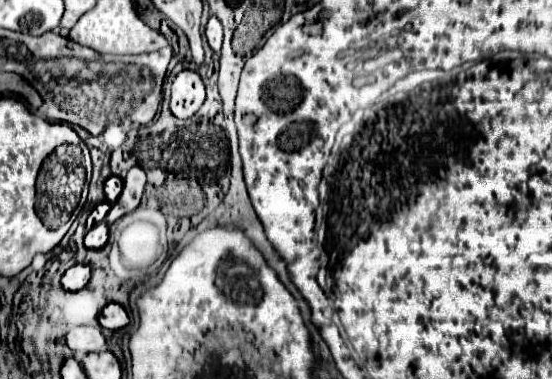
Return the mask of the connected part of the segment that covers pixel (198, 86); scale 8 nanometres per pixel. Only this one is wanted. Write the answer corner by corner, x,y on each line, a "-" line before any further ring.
183,69
171,87
171,103
169,109
177,119
189,119
197,113
197,109
205,101
205,87
201,77
195,71

